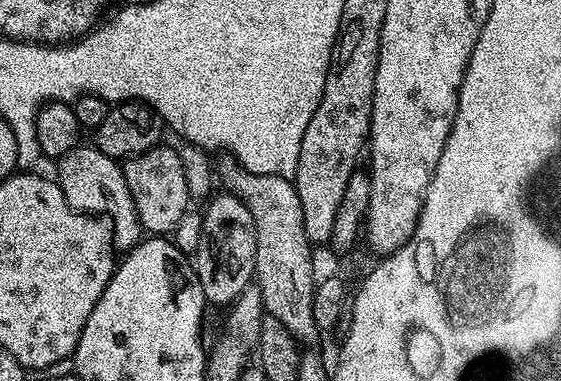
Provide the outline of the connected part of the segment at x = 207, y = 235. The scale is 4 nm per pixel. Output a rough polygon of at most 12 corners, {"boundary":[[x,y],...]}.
{"boundary":[[228,190],[201,216],[197,277],[228,306],[255,276],[255,222]]}

